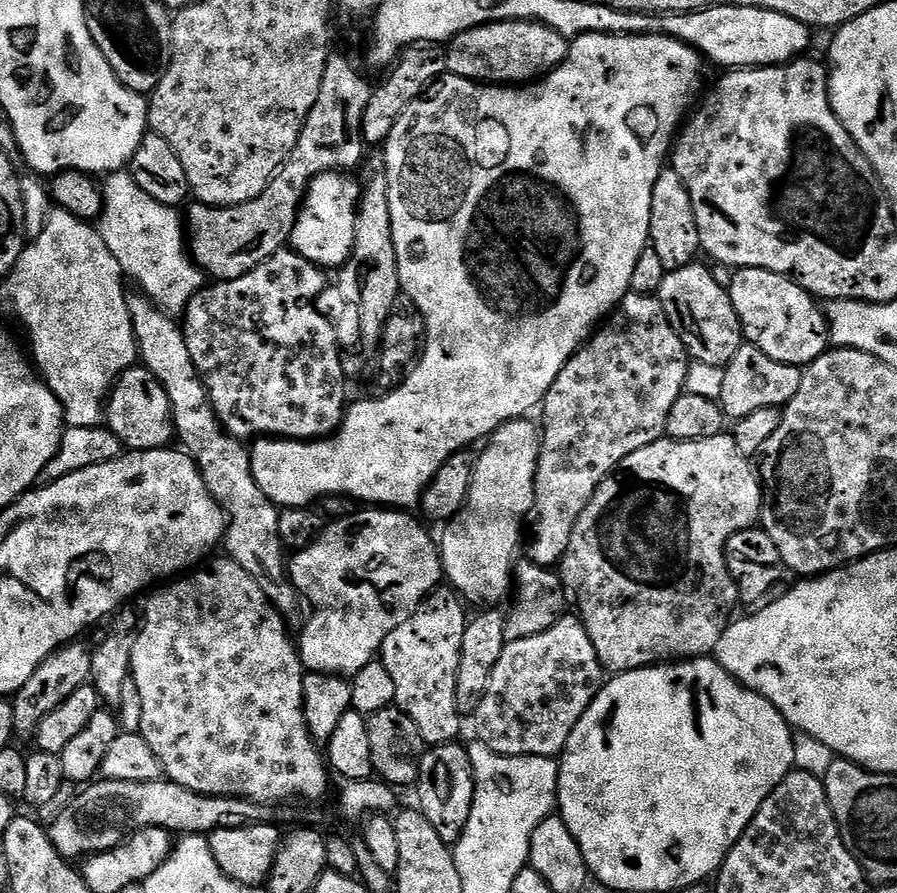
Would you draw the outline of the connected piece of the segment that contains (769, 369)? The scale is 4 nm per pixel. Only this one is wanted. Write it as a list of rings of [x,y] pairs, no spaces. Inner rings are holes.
[[[747,342],[740,345],[738,354],[734,354],[732,361],[724,368],[724,374],[718,403],[725,417],[732,422],[746,418],[746,414],[754,414],[754,410],[783,409],[794,398],[794,394],[798,394],[798,386],[804,377],[797,365],[774,362],[774,358],[762,354],[762,350]]]

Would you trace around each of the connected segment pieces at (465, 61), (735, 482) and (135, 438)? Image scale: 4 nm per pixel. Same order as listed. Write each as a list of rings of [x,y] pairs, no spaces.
[[[511,20],[466,30],[447,45],[448,72],[489,86],[524,86],[539,81],[568,57],[569,40],[547,24]]]
[[[730,434],[702,438],[698,442],[661,438],[650,446],[642,446],[642,450],[634,450],[634,454],[627,456],[620,463],[619,468],[596,487],[596,492],[590,498],[586,510],[582,510],[582,514],[570,534],[568,549],[558,565],[558,575],[564,581],[564,587],[570,593],[574,604],[580,607],[578,612],[583,619],[584,627],[590,634],[590,642],[594,642],[594,650],[598,654],[600,663],[609,673],[633,672],[636,668],[650,668],[669,662],[708,658],[715,653],[722,634],[733,619],[732,611],[738,608],[734,578],[730,578],[730,570],[726,566],[724,547],[729,538],[738,534],[738,530],[753,527],[759,521],[764,507],[762,481],[754,468],[748,464],[751,464],[749,457],[740,453]]]
[[[142,366],[127,368],[116,379],[116,385],[106,401],[106,426],[120,439],[125,449],[149,452],[169,447],[173,443],[176,427],[172,421],[170,398],[162,390],[162,382]]]

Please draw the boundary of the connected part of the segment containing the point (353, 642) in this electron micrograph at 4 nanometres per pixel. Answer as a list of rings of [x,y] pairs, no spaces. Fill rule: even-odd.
[[[372,506],[369,507],[367,510],[360,510],[364,512],[356,512],[353,514],[353,516],[344,516],[341,515],[339,518],[341,520],[336,520],[327,525],[325,527],[324,531],[321,532],[320,537],[314,543],[309,546],[308,548],[303,548],[301,552],[295,553],[287,561],[286,564],[286,575],[289,580],[291,580],[292,585],[297,588],[297,590],[300,592],[303,603],[305,605],[308,604],[310,607],[312,607],[312,617],[308,620],[308,625],[304,628],[304,633],[301,634],[301,636],[298,636],[298,647],[300,649],[300,661],[304,663],[305,669],[307,669],[308,672],[326,672],[330,676],[343,676],[345,678],[351,678],[353,676],[356,676],[358,674],[358,670],[362,670],[362,666],[366,666],[369,664],[370,661],[377,659],[378,653],[383,649],[384,643],[386,642],[386,638],[390,635],[391,632],[394,630],[398,630],[398,626],[402,626],[402,622],[406,622],[413,614],[416,613],[416,608],[423,602],[423,600],[428,599],[429,596],[432,595],[433,592],[436,591],[437,588],[441,587],[442,584],[442,577],[444,576],[444,567],[440,564],[440,549],[438,547],[437,541],[434,539],[432,541],[432,536],[430,533],[427,532],[426,529],[423,528],[422,525],[419,524],[418,521],[415,520],[414,517],[412,517],[412,514],[409,514],[407,511],[404,510],[389,510],[387,508],[382,508],[379,506]]]

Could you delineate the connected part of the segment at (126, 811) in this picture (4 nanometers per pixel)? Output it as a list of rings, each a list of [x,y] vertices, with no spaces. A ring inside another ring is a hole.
[[[100,778],[89,783],[81,792],[84,793],[77,798],[76,805],[66,809],[48,828],[48,837],[54,842],[58,854],[62,854],[69,862],[117,848],[143,828],[165,828],[173,834],[207,834],[219,828],[245,828],[248,824],[270,824],[277,819],[277,809],[267,804],[256,804],[253,800],[239,800],[233,796],[198,794],[194,790],[186,790],[186,786],[178,786],[167,778],[150,782],[118,782]]]

